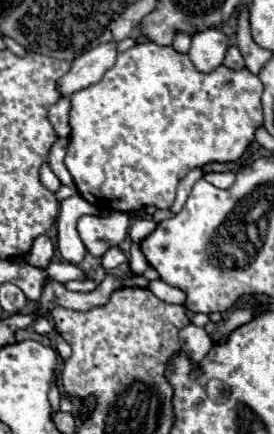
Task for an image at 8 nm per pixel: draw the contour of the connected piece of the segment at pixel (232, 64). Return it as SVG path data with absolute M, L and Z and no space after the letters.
M229 47L229 49L227 49L223 65L225 65L225 67L229 67L229 69L243 69L243 67L245 67L243 57L241 57L241 53L239 53L239 49L237 49L237 47Z

